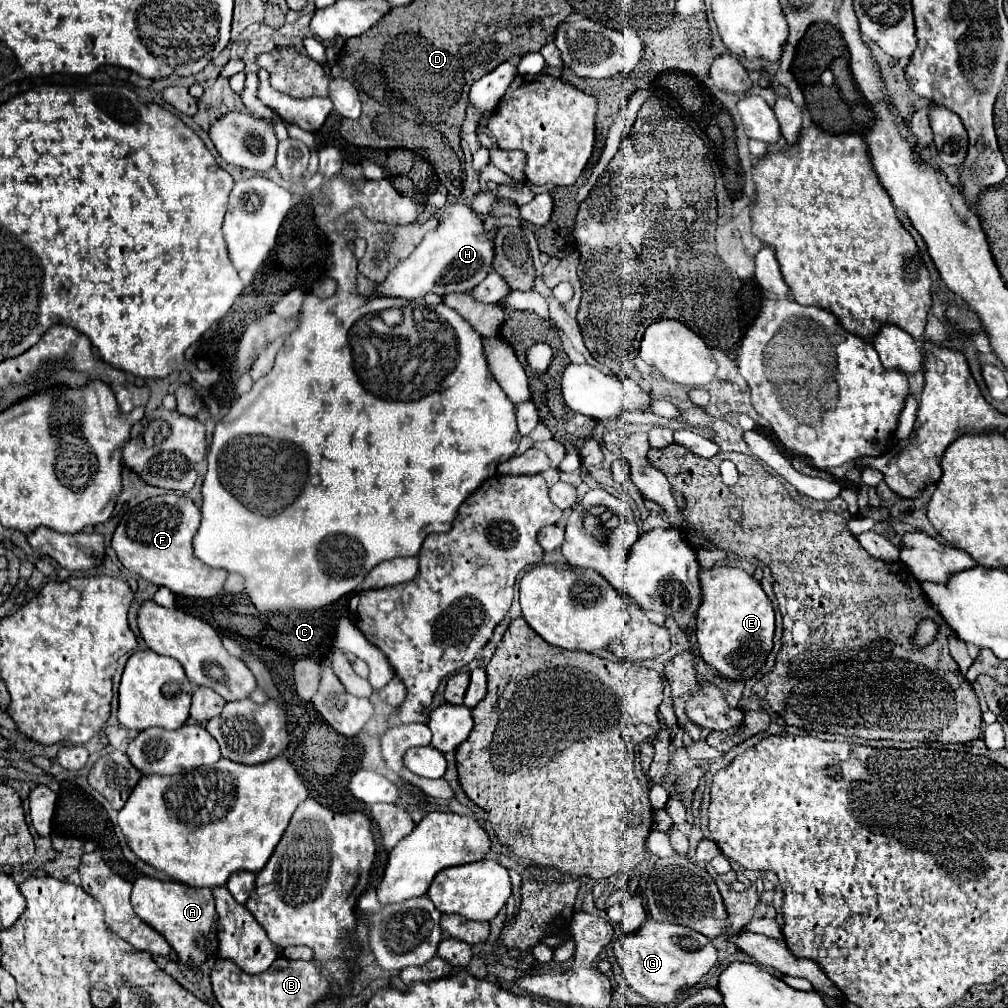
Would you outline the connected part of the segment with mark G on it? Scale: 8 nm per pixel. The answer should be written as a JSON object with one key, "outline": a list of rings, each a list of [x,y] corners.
{"outline":[[[645,920],[635,932],[617,938],[615,954],[625,982],[653,1004],[673,1002],[681,992],[699,984],[717,962],[717,948],[707,936],[679,924],[655,920]]]}

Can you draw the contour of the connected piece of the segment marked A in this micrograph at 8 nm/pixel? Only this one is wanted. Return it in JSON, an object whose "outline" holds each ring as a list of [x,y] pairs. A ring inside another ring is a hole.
{"outline":[[[141,876],[133,884],[131,906],[135,914],[153,926],[177,952],[177,958],[187,966],[201,966],[217,948],[217,910],[209,888],[191,888],[183,882],[157,880]]]}

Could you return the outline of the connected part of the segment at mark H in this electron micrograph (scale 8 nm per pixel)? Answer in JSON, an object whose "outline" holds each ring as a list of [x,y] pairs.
{"outline":[[[449,204],[443,208],[443,218],[439,218],[437,228],[429,230],[413,254],[391,270],[387,280],[377,288],[377,294],[417,300],[427,292],[435,292],[439,296],[469,292],[493,270],[493,258],[493,234],[485,232],[483,216],[465,204]]]}

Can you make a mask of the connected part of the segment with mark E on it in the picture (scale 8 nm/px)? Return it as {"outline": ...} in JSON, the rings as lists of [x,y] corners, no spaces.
{"outline":[[[719,566],[701,572],[701,606],[697,610],[697,646],[701,658],[723,678],[751,680],[765,664],[773,648],[773,604],[761,584],[741,568]]]}

